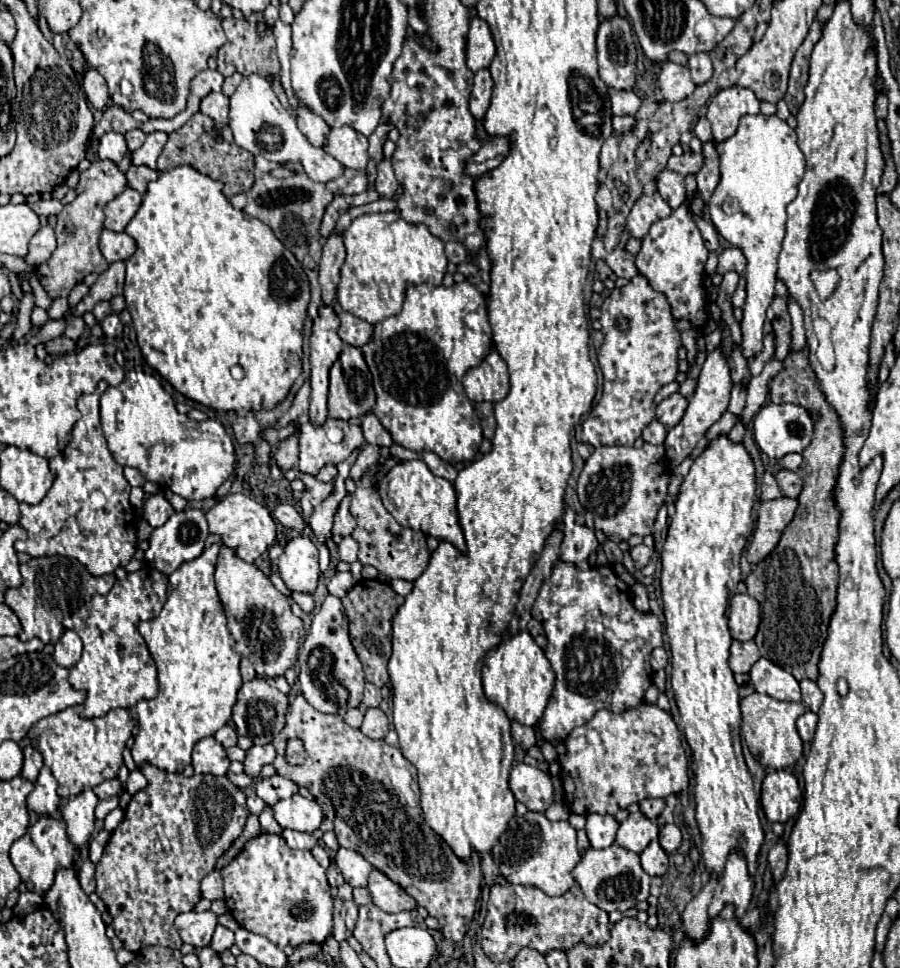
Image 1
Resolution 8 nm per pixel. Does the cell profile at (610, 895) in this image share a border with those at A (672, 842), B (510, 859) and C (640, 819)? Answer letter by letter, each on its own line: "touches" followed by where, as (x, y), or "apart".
A: apart
B: touches (573, 869)
C: touches (626, 848)

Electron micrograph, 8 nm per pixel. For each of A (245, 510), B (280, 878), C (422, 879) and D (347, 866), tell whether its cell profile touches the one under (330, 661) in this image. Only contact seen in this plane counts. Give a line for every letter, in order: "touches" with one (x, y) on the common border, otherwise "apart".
A: apart
B: apart
C: touches (317, 709)
D: apart

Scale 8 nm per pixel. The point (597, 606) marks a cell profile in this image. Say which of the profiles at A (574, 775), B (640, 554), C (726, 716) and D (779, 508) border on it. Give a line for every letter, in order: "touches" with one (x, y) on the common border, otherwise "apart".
A: touches (586, 722)
B: apart
C: touches (663, 626)
D: apart

